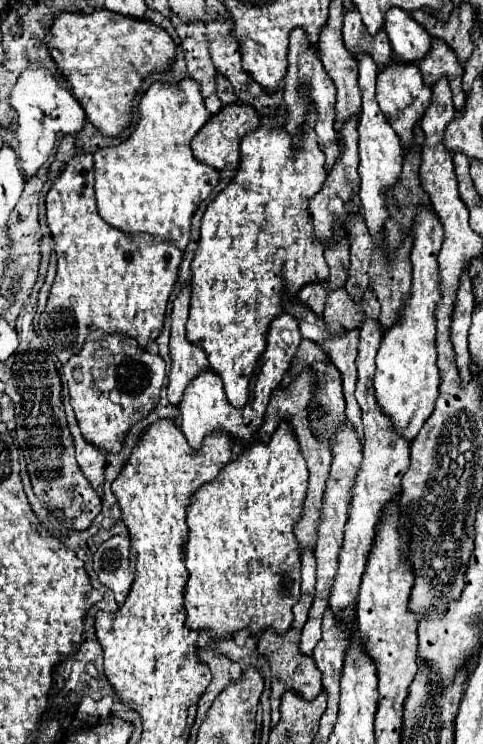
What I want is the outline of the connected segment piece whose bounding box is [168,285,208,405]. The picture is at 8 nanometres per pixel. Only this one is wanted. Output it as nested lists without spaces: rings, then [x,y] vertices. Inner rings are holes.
[[[184,285],[170,313],[172,317],[172,333],[170,333],[172,369],[168,375],[168,401],[172,405],[180,405],[184,389],[190,385],[190,381],[208,369],[208,359],[204,351],[186,339],[188,305],[190,305],[190,285]]]

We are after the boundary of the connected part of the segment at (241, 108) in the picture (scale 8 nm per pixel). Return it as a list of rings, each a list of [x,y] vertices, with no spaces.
[[[232,103],[224,105],[212,119],[206,123],[206,127],[200,129],[196,139],[192,139],[192,153],[196,159],[200,159],[206,165],[212,165],[214,169],[238,169],[240,165],[240,141],[246,133],[254,131],[260,125],[260,115],[254,107],[248,107],[244,103]]]

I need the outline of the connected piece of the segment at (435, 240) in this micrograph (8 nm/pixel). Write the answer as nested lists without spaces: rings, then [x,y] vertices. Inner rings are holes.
[[[418,207],[416,223],[414,223],[414,247],[412,247],[412,297],[404,303],[400,321],[384,335],[382,345],[376,355],[376,375],[374,375],[374,391],[376,391],[376,403],[384,415],[390,417],[392,427],[402,435],[408,443],[416,439],[420,427],[424,421],[432,415],[434,403],[438,399],[438,387],[440,387],[440,369],[436,365],[436,307],[442,297],[440,289],[440,267],[438,267],[438,251],[444,241],[444,231],[440,221],[436,219],[434,211],[428,207]]]

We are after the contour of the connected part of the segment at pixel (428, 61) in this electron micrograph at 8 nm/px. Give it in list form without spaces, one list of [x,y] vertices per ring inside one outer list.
[[[434,39],[432,41],[432,49],[430,53],[418,63],[418,69],[422,71],[424,83],[426,87],[432,87],[434,83],[438,83],[438,79],[446,77],[454,95],[454,107],[458,111],[464,109],[464,91],[462,91],[462,65],[456,59],[456,55],[452,55],[452,49],[440,41]]]

